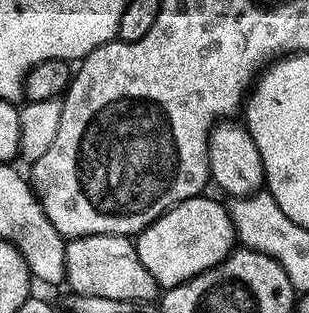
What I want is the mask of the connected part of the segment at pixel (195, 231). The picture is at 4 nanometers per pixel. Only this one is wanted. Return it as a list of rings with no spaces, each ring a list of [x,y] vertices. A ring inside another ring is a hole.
[[[197,195],[168,209],[156,221],[148,224],[136,236],[136,246],[144,269],[152,273],[159,288],[175,287],[216,265],[220,265],[235,250],[234,222],[230,220],[227,204]]]

